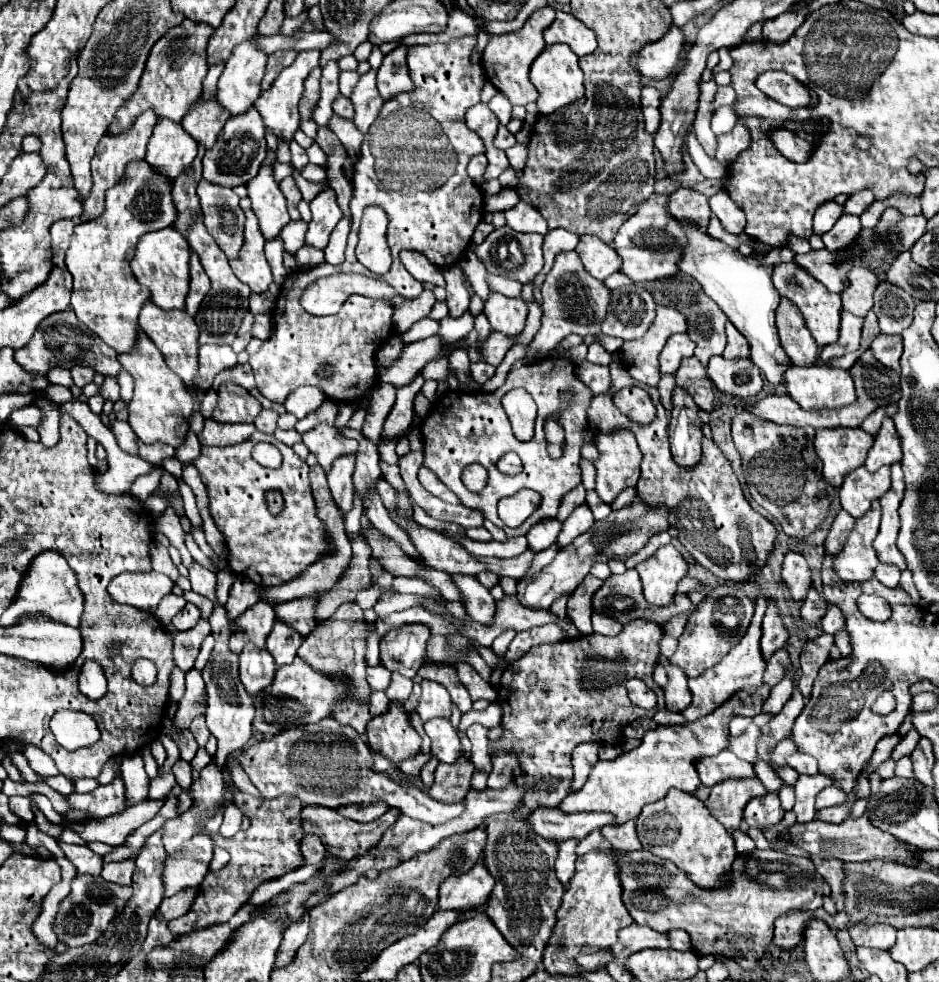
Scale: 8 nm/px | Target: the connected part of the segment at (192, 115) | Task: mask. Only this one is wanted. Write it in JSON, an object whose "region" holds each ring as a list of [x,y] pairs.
{"region":[[[200,96],[196,100],[196,104],[190,108],[190,112],[182,118],[182,126],[188,134],[192,134],[192,138],[198,144],[210,148],[210,146],[214,146],[216,136],[228,118],[230,118],[230,114],[218,104],[216,98],[204,100]]]}

